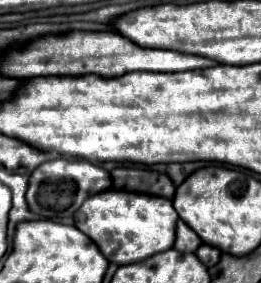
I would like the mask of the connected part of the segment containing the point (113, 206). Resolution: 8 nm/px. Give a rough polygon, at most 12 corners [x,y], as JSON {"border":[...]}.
{"border":[[111,187],[75,227],[111,263],[171,249],[171,199]]}

